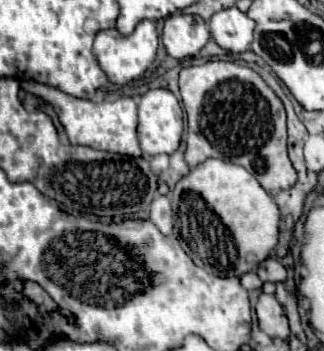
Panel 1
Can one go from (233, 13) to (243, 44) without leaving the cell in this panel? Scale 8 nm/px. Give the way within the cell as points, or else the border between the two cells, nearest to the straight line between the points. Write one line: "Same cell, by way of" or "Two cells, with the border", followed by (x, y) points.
Same cell, by way of (241, 29)

